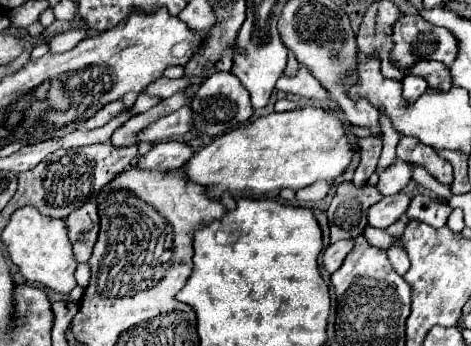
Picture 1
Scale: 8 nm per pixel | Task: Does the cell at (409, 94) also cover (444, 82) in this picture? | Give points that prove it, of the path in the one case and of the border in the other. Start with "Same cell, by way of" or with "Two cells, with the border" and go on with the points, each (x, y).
Two cells, with the border (405, 75), (421, 76), (422, 78), (424, 78), (424, 80), (426, 80), (429, 87)

